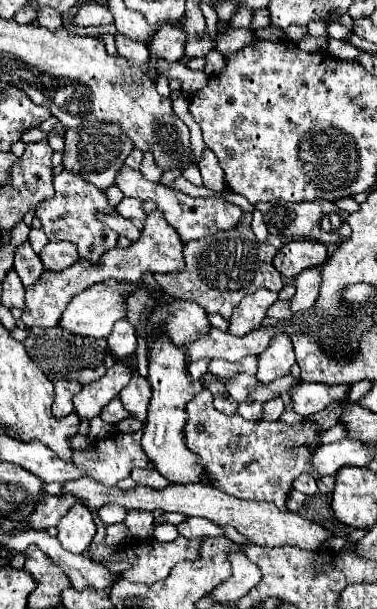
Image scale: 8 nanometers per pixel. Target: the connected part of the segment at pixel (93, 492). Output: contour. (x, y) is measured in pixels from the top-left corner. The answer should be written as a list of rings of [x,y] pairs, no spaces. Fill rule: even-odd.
[[[78,478],[64,484],[64,494],[74,494],[82,498],[88,504],[90,512],[96,512],[102,504],[120,504],[124,508],[138,508],[138,510],[164,510],[164,512],[180,512],[184,516],[200,516],[208,518],[220,526],[232,526],[242,536],[246,536],[250,542],[258,546],[284,546],[294,544],[304,550],[318,550],[322,548],[334,534],[326,528],[322,528],[316,522],[304,520],[300,514],[280,510],[276,504],[268,504],[264,500],[240,500],[234,498],[218,488],[212,488],[210,484],[168,484],[164,490],[148,488],[148,486],[136,486],[134,490],[120,490],[116,486],[108,488],[92,478]]]

